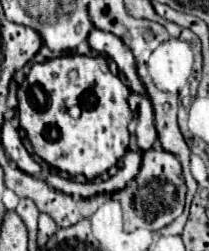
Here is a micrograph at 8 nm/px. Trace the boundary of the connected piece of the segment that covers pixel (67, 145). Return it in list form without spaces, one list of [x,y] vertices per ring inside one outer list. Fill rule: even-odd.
[[[68,55],[50,59],[44,63],[34,63],[30,67],[28,77],[18,89],[18,119],[20,127],[26,131],[34,153],[42,157],[50,167],[70,175],[78,177],[84,175],[88,181],[102,177],[108,173],[110,167],[114,167],[128,151],[130,143],[130,131],[128,125],[132,121],[132,111],[128,107],[128,87],[110,73],[108,63],[102,55],[98,57],[86,57],[86,55]],[[70,107],[80,107],[82,115],[78,119],[70,117]]]

